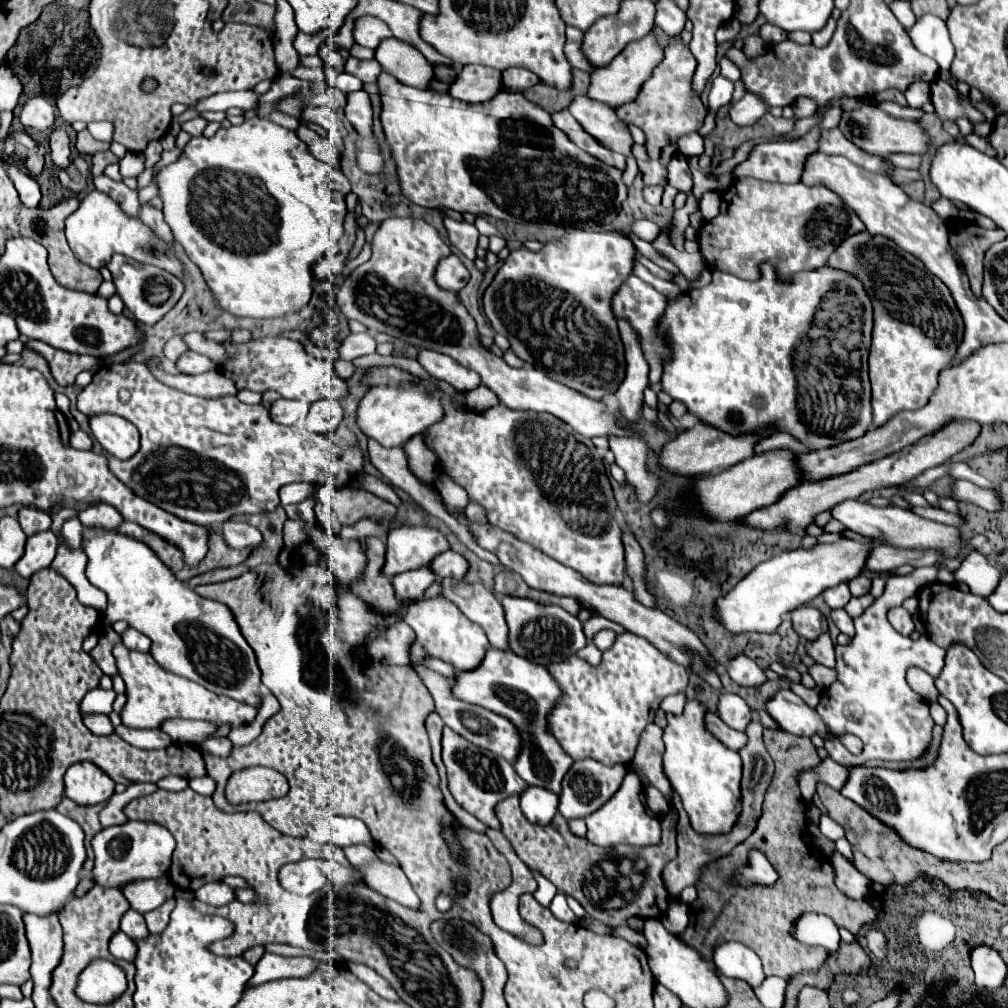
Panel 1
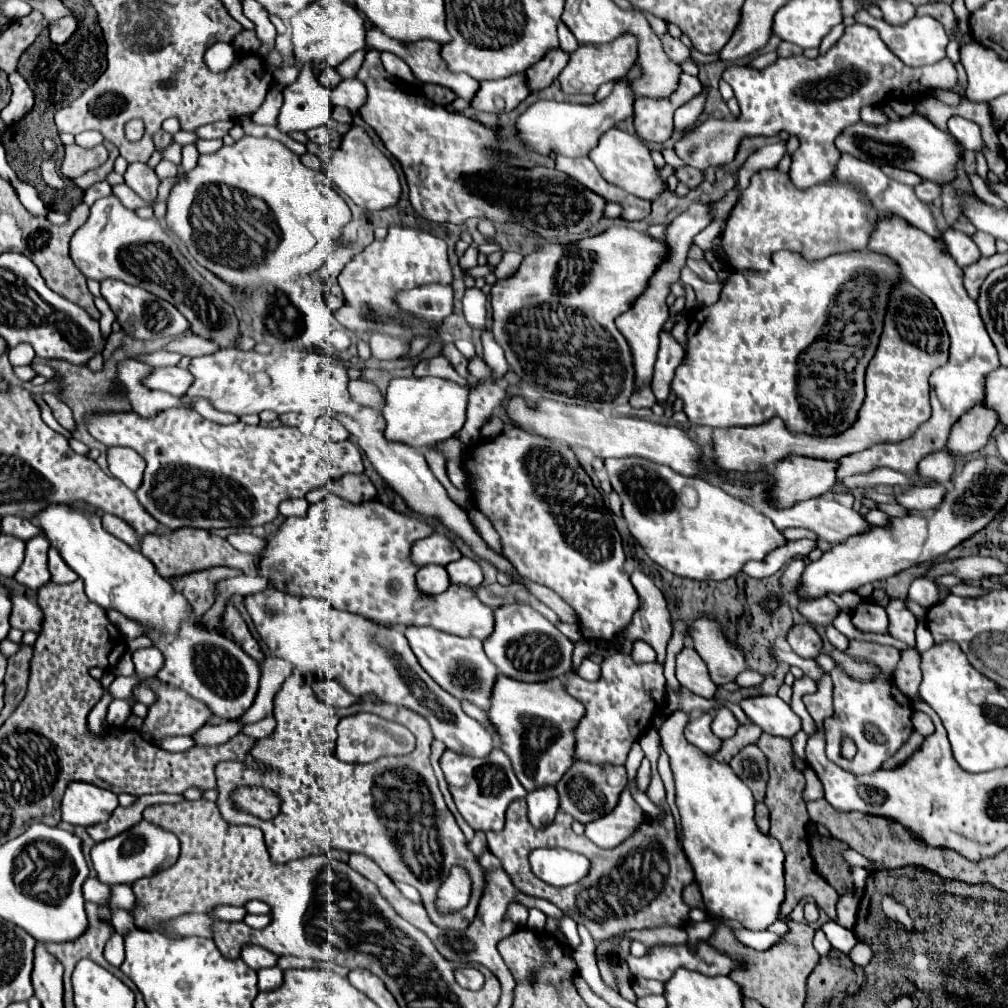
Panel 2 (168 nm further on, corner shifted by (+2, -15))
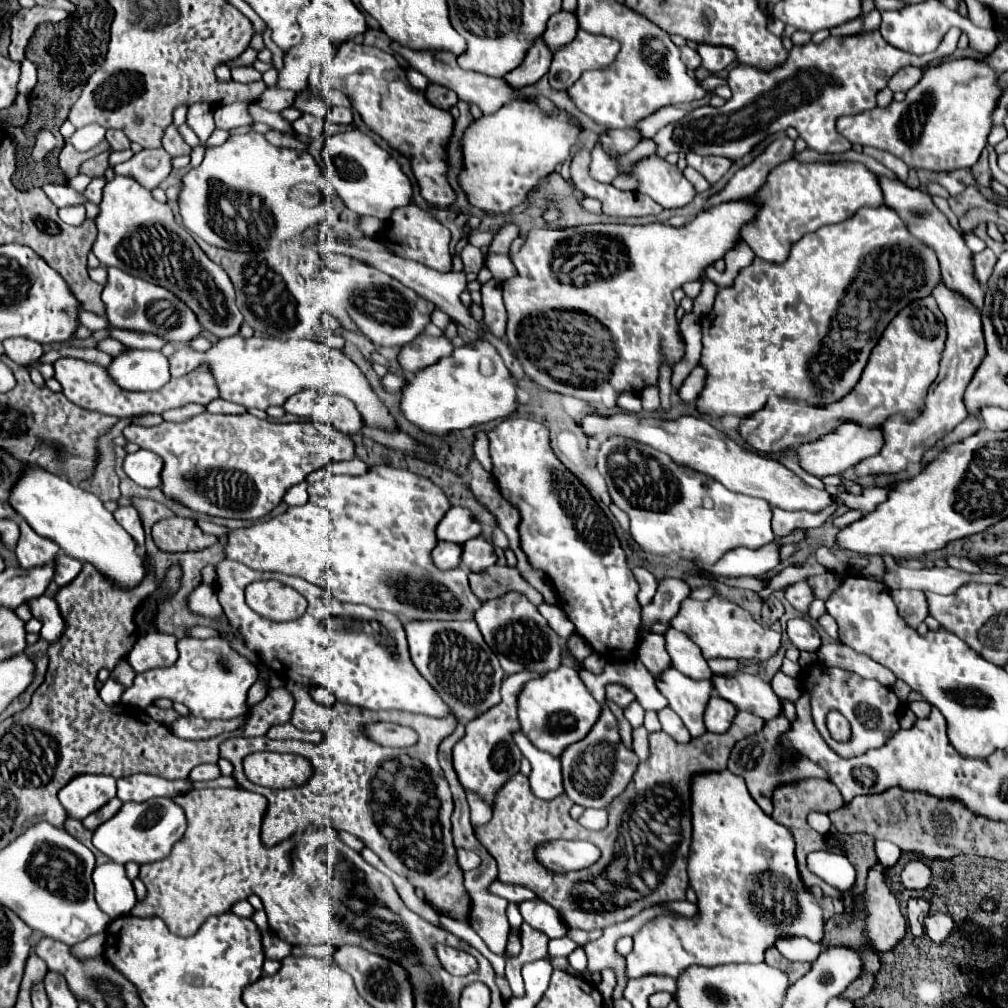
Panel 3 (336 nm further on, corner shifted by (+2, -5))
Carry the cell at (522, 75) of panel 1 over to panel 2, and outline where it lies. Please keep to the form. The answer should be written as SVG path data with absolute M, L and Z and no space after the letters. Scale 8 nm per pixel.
M561 48L549 50L547 56L543 56L543 60L539 60L537 64L533 64L527 70L529 88L531 90L547 88L561 74L561 70L567 66L567 60L569 60L569 54L563 52Z

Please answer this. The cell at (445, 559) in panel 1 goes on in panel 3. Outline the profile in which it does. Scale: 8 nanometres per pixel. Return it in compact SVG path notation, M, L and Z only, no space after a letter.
M481 536L471 538L467 544L463 544L463 554L461 554L461 566L467 568L469 572L481 572L493 566L497 560L493 546L485 542Z

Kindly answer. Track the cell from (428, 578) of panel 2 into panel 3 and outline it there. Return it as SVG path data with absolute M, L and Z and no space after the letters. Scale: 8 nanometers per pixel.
M439 542L431 552L431 558L439 570L453 570L461 562L461 546L455 546L451 542Z

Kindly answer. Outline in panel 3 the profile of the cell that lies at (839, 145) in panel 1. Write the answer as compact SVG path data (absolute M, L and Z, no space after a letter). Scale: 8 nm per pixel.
M879 176L879 186L883 190L885 204L899 214L899 218L905 222L907 230L917 240L921 240L923 244L927 244L929 248L935 250L945 284L949 288L957 290L959 294L967 296L971 302L975 302L975 306L981 308L983 306L983 290L981 290L979 282L975 282L975 276L971 274L971 250L965 246L959 230L955 230L951 226L951 222L947 220L947 216L933 204L933 198L921 188L909 188L907 182L893 180L893 178L887 178L887 176Z

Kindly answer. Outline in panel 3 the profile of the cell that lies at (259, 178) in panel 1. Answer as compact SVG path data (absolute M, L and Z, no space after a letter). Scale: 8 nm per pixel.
M257 132L231 136L217 148L205 148L203 162L197 168L191 168L181 182L179 214L185 228L203 238L207 244L233 252L259 252L271 244L301 236L305 230L321 224L327 210L337 204L335 188L323 178L319 164L309 152L277 148Z

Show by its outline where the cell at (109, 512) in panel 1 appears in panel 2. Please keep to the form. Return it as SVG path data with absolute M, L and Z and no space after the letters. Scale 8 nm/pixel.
M105 514L103 516L103 528L107 532L111 532L113 536L117 536L119 540L123 540L125 544L129 544L133 550L139 550L139 536L137 536L137 532L125 520L121 520L119 516Z

